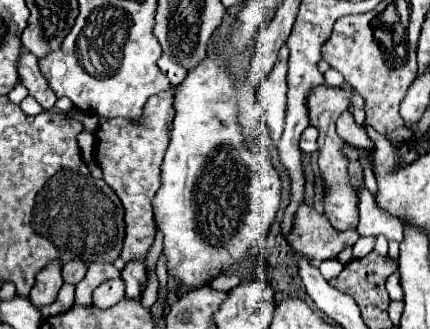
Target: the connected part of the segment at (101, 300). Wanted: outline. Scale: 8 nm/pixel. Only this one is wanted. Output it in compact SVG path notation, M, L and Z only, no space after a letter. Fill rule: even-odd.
M121 278L117 280L107 280L93 292L93 306L97 308L111 308L125 296L125 284Z

